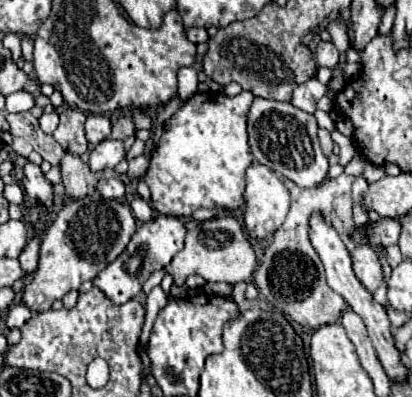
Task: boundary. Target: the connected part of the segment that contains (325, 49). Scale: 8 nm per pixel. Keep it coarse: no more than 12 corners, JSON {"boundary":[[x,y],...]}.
{"boundary":[[318,42],[316,64],[330,70],[338,64],[332,42]]}

